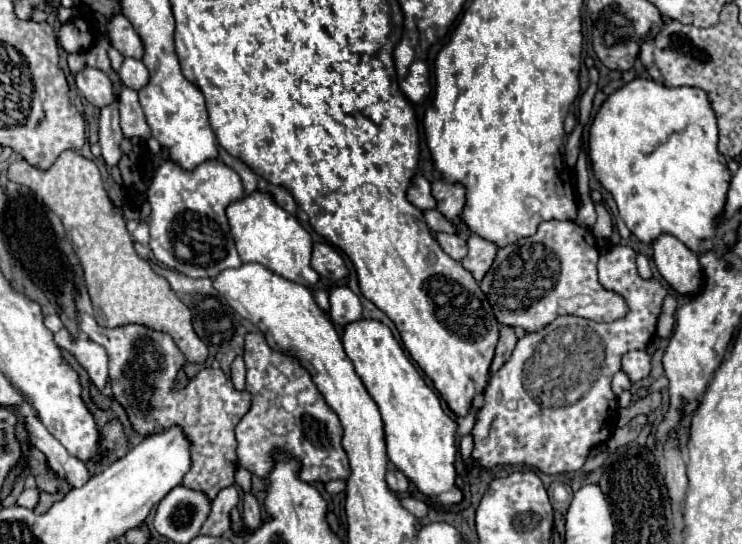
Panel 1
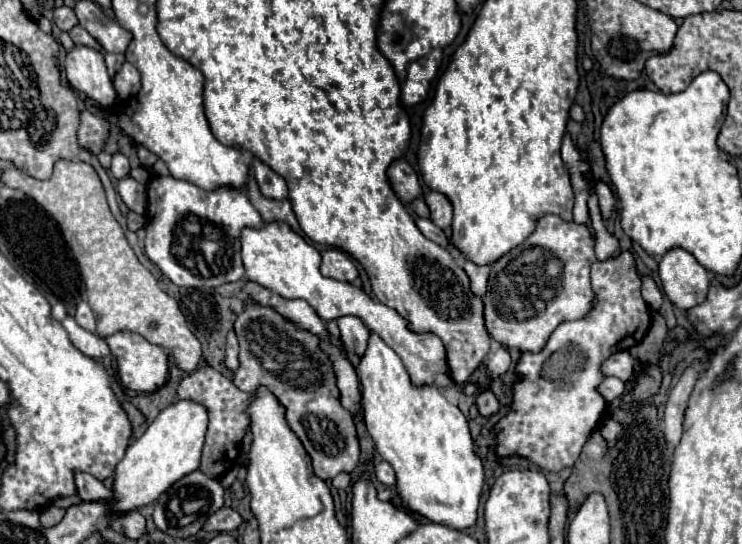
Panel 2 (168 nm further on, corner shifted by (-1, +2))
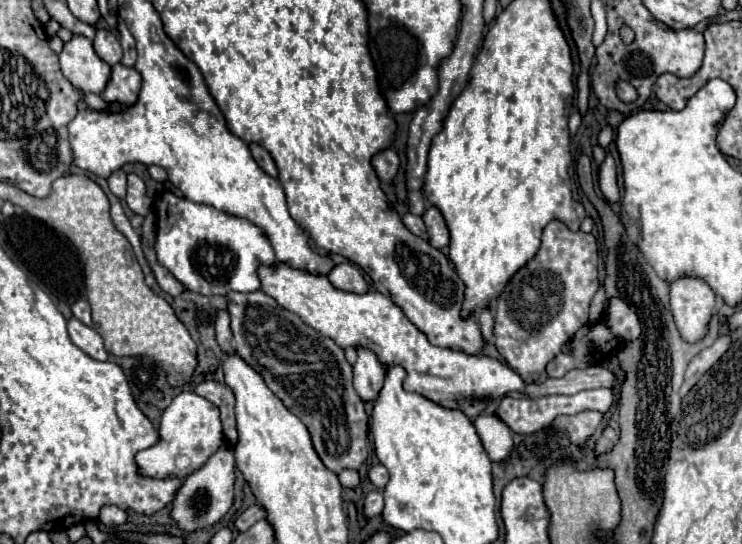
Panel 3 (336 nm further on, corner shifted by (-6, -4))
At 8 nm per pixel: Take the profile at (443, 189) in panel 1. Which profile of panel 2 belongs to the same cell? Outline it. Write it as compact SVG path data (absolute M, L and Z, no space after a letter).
M431 190L427 196L425 196L425 202L431 210L431 220L441 226L443 230L447 230L447 226L451 226L451 218L453 218L453 206L449 202L449 198L441 192L435 192Z

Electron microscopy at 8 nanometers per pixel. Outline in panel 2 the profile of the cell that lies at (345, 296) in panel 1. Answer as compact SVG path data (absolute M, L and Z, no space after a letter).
M339 316L337 324L341 330L341 340L345 348L355 352L357 356L363 356L367 338L369 338L369 328L363 324L363 320L359 316Z

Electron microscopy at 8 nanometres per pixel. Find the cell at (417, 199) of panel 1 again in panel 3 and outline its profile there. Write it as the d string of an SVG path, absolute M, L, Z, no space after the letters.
M392 148L380 150L378 154L374 154L374 156L372 156L372 168L374 168L376 176L380 178L380 182L392 184L392 182L394 182L396 172L398 172L398 166L400 166L398 154L396 154Z

